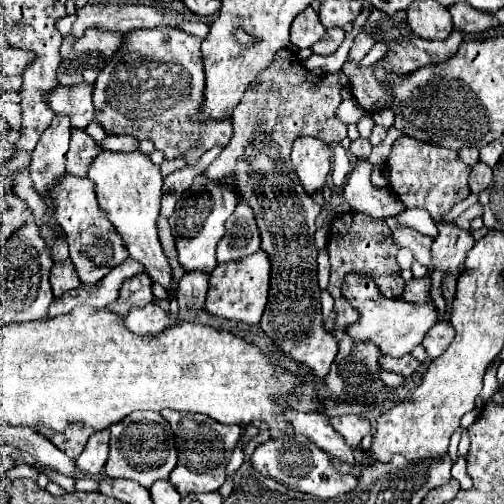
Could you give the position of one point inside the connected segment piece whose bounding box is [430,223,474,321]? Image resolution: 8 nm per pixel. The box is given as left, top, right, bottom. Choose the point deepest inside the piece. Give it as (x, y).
(449, 249)

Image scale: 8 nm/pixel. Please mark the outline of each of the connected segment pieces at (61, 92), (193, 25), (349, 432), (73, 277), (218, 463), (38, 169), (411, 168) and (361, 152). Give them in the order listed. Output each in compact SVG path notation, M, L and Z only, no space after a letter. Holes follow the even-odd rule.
M92 83L60 87L54 93L46 95L46 101L56 115L72 117L72 129L86 129L96 113L92 105Z
M187 21L180 26L180 29L188 34L196 35L204 39L209 34L209 26L200 21Z
M334 415L330 417L330 425L348 441L348 445L358 447L362 437L370 433L370 421L358 415Z
M70 259L62 261L62 263L56 263L50 271L50 283L52 283L52 291L54 291L54 297L62 297L66 291L70 289L76 289L80 285L80 279L74 271L74 265Z
M162 409L160 413L170 423L172 431L178 435L178 439L182 437L182 443L176 443L178 465L168 477L170 483L176 485L176 489L182 497L192 495L192 493L198 495L198 493L216 491L218 485L224 483L224 469L240 439L242 427L240 425L220 425L218 421L212 421L212 417L204 417L198 413L176 413L170 409ZM190 423L202 423L202 425L194 427Z
M54 117L52 125L40 135L36 149L32 151L30 177L38 193L46 193L58 177L64 173L66 151L70 141L70 121L68 117Z
M402 135L400 139L394 141L392 151L386 159L388 165L388 187L408 209L426 209L430 215L438 221L454 203L462 201L468 197L470 187L468 187L468 177L472 167L466 165L458 151L446 149L446 147L436 147L428 145L424 141L416 141L412 137Z
M356 139L356 141L352 141L352 145L350 145L350 151L352 151L352 155L354 157L368 157L370 155L370 149L372 149L372 145L370 145L370 141L368 139Z

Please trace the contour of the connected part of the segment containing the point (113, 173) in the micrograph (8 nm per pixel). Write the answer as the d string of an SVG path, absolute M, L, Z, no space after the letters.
M100 151L86 175L94 181L98 203L108 213L116 231L124 237L124 245L130 257L144 265L144 271L154 283L160 283L164 289L172 289L172 295L176 297L176 287L172 285L172 269L168 265L168 257L164 257L156 227L162 197L160 167L154 165L142 151Z

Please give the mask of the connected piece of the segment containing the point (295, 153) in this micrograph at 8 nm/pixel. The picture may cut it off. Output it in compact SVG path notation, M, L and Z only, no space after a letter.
M298 137L292 145L292 165L308 195L322 189L332 169L332 149L316 137Z

